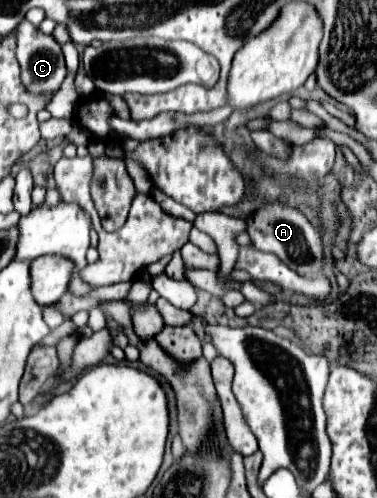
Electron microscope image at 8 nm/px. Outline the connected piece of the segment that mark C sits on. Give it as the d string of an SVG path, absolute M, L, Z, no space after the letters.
M22 20L16 28L16 60L22 68L22 82L32 92L56 92L62 80L66 78L66 66L60 44L52 36L42 34L28 20Z

